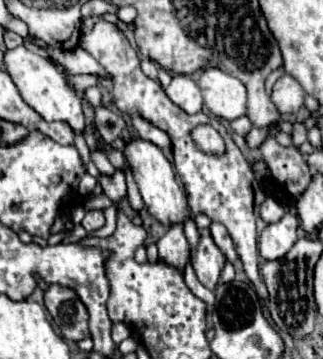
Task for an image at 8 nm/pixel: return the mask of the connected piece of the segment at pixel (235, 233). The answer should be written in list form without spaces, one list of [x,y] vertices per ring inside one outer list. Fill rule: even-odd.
[[[100,19],[94,25],[94,29],[80,39],[80,47],[86,49],[112,75],[114,105],[120,113],[140,115],[146,121],[150,121],[152,125],[156,125],[158,129],[168,133],[168,137],[172,139],[172,149],[174,149],[174,167],[180,173],[180,179],[184,183],[192,217],[196,217],[198,213],[204,213],[212,221],[218,221],[228,229],[228,233],[238,249],[238,255],[244,263],[246,275],[250,277],[256,293],[264,301],[268,301],[268,291],[266,291],[266,285],[264,285],[264,281],[260,277],[260,269],[258,269],[258,235],[256,235],[256,211],[254,211],[254,187],[252,187],[254,175],[252,175],[248,161],[244,159],[244,155],[240,153],[240,149],[228,135],[228,131],[224,129],[224,125],[218,123],[218,119],[214,119],[202,111],[196,115],[182,113],[182,109],[178,109],[166,97],[160,83],[154,79],[148,79],[140,71],[140,59],[138,59],[134,47],[128,43],[126,35],[114,23]],[[198,123],[208,123],[208,125],[216,127],[218,133],[222,133],[222,139],[226,141],[226,153],[222,157],[214,157],[214,155],[194,149],[194,143],[190,141],[190,129]]]

